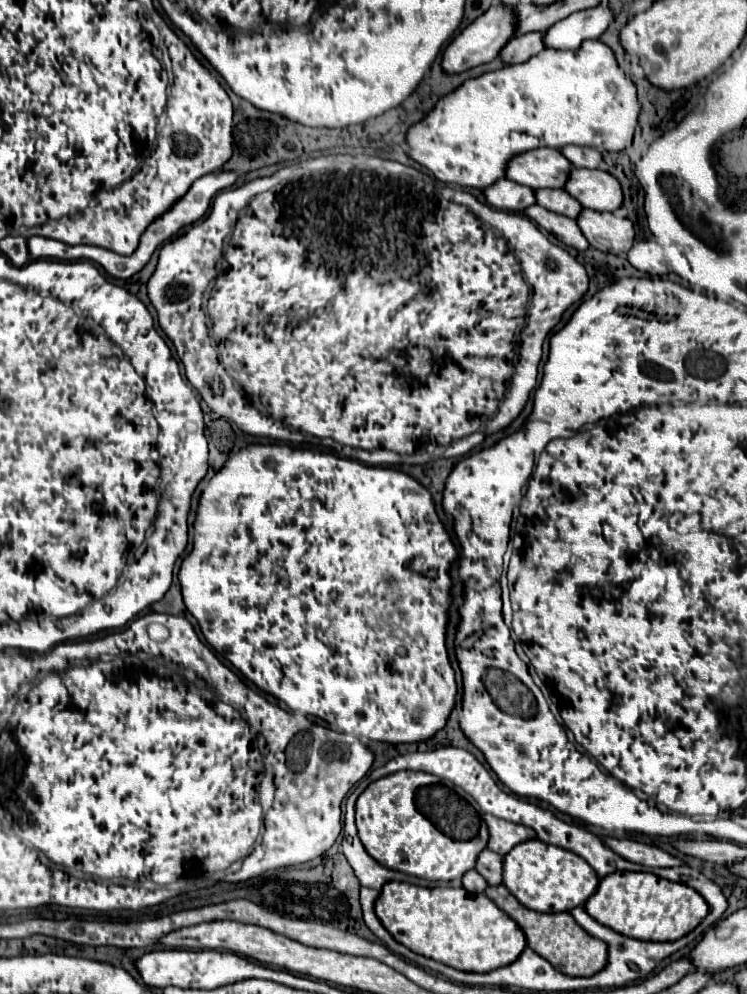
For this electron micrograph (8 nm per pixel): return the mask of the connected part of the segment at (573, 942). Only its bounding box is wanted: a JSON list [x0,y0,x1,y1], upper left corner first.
[485,884,607,976]

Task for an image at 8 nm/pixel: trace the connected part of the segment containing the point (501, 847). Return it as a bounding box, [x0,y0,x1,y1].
[483,814,535,856]

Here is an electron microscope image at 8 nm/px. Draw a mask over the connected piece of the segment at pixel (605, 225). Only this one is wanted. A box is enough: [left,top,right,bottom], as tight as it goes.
[577,208,635,252]

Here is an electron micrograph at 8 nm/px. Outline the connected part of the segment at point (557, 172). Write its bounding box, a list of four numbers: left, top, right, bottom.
[507,148,571,190]

